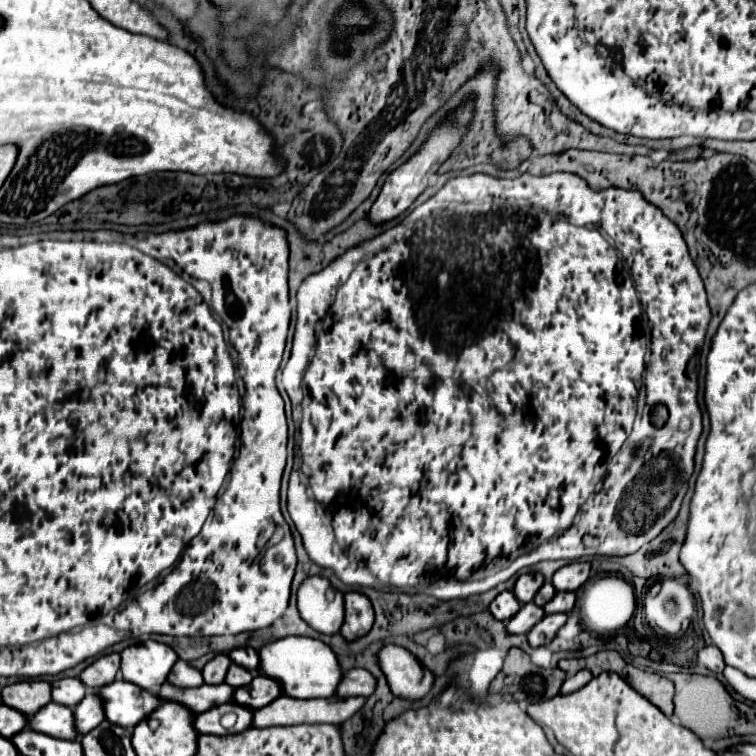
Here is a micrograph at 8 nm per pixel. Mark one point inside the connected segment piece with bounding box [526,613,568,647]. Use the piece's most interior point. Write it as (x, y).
(543, 632)

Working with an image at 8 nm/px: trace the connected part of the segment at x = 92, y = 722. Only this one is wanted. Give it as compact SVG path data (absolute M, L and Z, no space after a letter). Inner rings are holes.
M90 689L88 695L80 701L80 705L74 707L74 717L80 735L86 735L96 725L100 725L104 721L104 703L100 701L100 693Z

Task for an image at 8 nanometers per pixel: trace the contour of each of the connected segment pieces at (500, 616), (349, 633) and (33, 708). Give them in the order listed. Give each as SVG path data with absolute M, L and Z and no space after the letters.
M502 591L492 603L490 603L490 613L498 619L498 621L508 621L518 609L520 609L520 605L518 605L518 601L516 601L516 597L514 597L514 593L512 591Z
M358 591L346 593L344 601L346 601L346 619L344 619L340 633L346 641L356 641L372 629L374 609L368 597Z
M20 681L14 685L8 685L2 691L4 705L18 709L24 715L38 713L44 705L52 701L52 687L48 681Z

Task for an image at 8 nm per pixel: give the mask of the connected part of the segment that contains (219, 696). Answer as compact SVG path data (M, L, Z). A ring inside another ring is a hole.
M164 683L158 695L164 701L178 701L190 707L194 713L202 713L204 709L212 709L212 705L222 705L224 701L232 701L232 687L228 683L220 685L200 685L194 689L176 689Z

